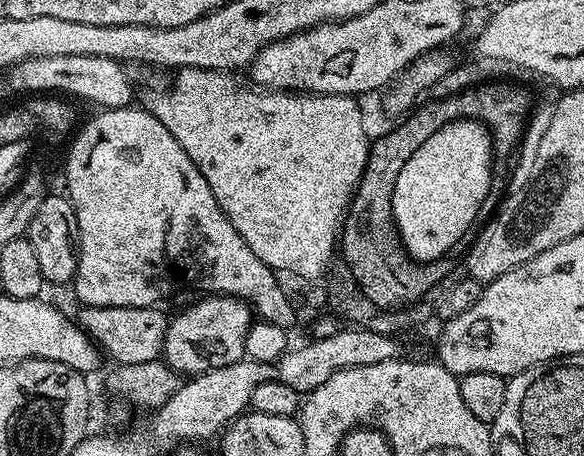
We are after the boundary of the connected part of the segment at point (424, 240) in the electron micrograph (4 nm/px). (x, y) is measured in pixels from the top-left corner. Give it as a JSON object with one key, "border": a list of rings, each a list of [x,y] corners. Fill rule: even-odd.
{"border":[[[458,119],[454,123],[446,123],[442,129],[438,129],[438,133],[434,133],[434,137],[429,137],[420,148],[414,153],[405,165],[402,166],[402,173],[398,176],[397,184],[394,185],[394,193],[392,199],[392,220],[395,223],[396,233],[402,244],[403,250],[406,252],[409,260],[417,259],[417,264],[425,265],[435,262],[436,259],[445,258],[455,248],[459,239],[465,238],[469,233],[468,226],[476,223],[476,214],[482,205],[482,201],[486,197],[486,193],[490,189],[490,181],[492,180],[492,138],[490,133],[483,124],[476,122],[474,119]]]}

